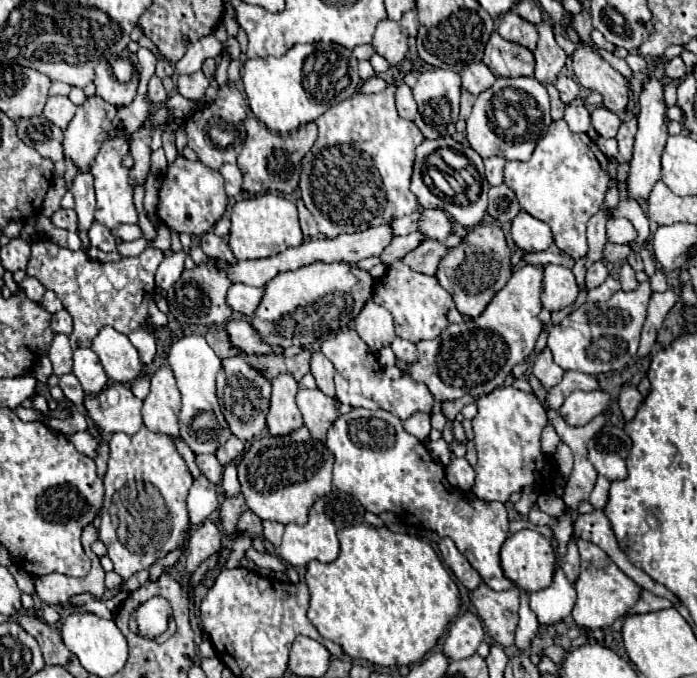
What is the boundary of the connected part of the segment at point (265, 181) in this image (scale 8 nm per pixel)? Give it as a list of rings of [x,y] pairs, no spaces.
[[[247,117],[245,129],[247,129],[245,145],[237,157],[237,165],[243,173],[243,191],[249,195],[255,195],[255,197],[265,195],[265,193],[283,193],[283,195],[295,193],[295,189],[299,187],[301,173],[303,173],[301,161],[317,139],[317,125],[307,123],[307,125],[299,127],[295,133],[289,133],[283,137],[279,133],[269,131],[255,117]]]

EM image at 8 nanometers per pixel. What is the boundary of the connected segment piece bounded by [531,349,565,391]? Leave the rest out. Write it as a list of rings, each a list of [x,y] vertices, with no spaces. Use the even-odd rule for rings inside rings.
[[[545,349],[541,355],[535,357],[531,373],[541,381],[541,385],[543,385],[545,391],[551,391],[561,381],[561,377],[563,377],[565,371],[559,365],[555,365],[555,361],[551,357],[551,351]]]

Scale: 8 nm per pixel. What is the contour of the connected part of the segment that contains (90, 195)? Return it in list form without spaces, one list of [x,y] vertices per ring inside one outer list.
[[[87,169],[87,173],[77,173],[69,191],[75,197],[75,213],[79,217],[79,227],[87,233],[95,213],[95,187],[93,187],[91,169]]]

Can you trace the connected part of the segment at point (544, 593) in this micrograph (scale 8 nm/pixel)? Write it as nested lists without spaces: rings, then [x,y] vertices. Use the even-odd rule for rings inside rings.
[[[559,565],[555,569],[553,583],[547,589],[529,593],[529,607],[537,615],[541,627],[551,627],[569,617],[573,605],[575,605],[575,587],[571,581],[567,581]]]

